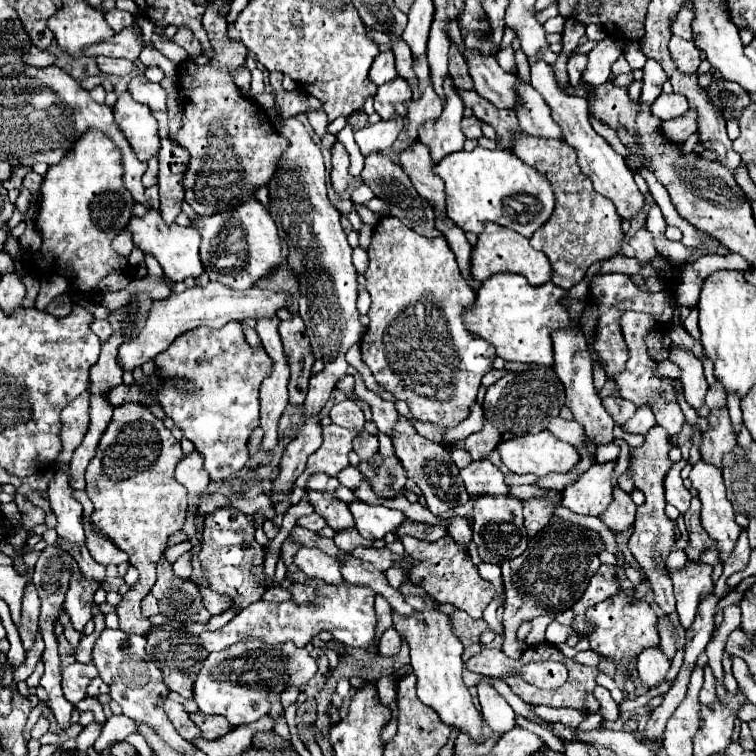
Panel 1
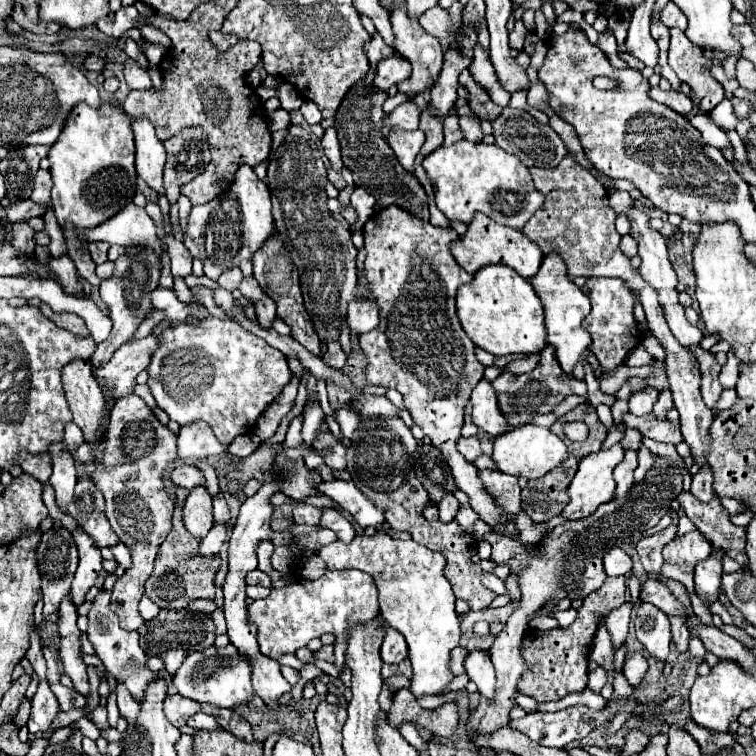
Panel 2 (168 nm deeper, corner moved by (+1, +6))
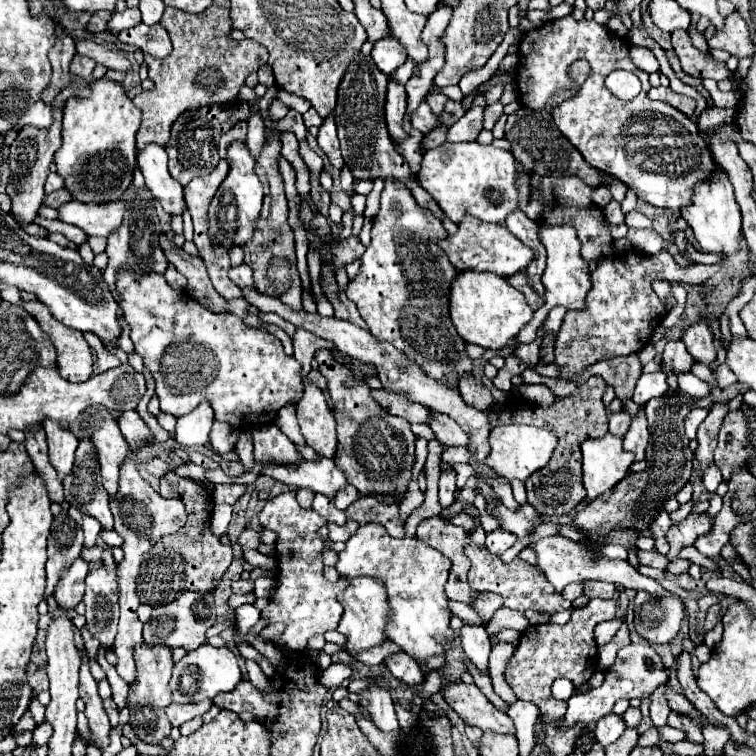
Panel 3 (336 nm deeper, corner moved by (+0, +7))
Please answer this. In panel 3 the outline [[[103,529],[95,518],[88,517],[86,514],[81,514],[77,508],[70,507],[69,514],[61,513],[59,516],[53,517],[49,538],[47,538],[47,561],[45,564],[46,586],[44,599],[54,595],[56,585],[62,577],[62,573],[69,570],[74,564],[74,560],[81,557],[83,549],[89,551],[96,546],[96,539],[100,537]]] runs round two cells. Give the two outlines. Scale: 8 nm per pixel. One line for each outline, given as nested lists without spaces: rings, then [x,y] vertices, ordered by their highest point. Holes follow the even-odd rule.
[[[70,507],[68,515],[70,515],[83,530],[85,537],[83,549],[89,551],[89,549],[96,546],[96,539],[100,537],[103,531],[100,522],[95,518],[88,517],[86,514],[81,514],[78,509],[74,507]]]
[[[61,513],[53,517],[49,538],[47,538],[44,599],[54,595],[62,573],[69,570],[74,560],[81,557],[84,539],[81,526],[70,515]]]

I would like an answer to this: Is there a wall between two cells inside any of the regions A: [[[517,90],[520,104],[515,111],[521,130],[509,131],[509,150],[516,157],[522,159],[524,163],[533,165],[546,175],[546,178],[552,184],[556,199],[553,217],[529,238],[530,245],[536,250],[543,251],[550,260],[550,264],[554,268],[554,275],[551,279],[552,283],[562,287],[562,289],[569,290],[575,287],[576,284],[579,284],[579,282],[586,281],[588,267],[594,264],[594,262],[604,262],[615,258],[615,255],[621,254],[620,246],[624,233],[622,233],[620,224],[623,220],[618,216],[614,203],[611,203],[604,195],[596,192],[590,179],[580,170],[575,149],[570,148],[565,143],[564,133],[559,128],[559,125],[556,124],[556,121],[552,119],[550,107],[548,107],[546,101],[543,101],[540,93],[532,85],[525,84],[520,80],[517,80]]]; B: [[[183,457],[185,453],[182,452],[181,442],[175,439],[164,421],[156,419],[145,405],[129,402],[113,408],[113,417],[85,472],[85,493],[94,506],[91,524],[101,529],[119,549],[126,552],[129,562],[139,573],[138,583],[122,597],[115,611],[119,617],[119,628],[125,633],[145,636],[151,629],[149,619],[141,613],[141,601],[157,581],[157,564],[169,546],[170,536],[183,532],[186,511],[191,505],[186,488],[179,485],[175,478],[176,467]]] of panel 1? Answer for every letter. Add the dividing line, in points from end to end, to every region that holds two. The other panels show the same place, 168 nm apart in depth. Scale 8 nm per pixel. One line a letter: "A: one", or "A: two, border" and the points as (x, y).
A: two, border (521, 130), (534, 136), (564, 141)
B: one

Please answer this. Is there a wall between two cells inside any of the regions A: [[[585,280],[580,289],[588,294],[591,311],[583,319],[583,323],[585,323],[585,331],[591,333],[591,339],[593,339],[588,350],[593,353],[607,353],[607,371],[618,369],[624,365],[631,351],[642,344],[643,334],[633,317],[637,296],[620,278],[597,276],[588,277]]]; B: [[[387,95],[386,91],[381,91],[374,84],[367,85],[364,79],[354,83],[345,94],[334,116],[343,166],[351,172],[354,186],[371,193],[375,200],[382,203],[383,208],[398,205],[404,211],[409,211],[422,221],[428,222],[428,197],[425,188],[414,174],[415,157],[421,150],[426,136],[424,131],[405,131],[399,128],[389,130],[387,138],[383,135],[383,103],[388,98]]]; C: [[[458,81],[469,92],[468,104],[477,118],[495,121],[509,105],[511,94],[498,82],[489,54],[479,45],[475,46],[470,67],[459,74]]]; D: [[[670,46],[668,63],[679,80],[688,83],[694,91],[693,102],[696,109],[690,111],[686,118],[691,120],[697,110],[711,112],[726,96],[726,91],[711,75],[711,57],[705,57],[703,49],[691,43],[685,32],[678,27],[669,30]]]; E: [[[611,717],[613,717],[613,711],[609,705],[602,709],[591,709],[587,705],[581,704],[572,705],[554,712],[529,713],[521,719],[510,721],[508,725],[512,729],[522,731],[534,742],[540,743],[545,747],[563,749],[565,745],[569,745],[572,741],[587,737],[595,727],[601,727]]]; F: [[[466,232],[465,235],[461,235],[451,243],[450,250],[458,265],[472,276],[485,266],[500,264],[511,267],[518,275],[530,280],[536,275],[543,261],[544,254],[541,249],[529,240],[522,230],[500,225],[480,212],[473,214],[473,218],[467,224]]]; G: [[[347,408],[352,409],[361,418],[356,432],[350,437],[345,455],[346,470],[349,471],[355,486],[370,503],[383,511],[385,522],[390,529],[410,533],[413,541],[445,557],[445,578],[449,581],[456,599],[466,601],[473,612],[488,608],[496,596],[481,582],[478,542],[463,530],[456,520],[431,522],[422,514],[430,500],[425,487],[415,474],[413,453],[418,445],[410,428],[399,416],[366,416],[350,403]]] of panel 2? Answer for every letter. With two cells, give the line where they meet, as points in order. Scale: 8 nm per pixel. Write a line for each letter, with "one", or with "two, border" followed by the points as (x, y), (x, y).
A: one
B: two, border (386, 138), (386, 142), (392, 148), (397, 161), (406, 170), (413, 172)
C: two, border (468, 69), (488, 96), (502, 108)
D: one
E: one
F: one
G: one

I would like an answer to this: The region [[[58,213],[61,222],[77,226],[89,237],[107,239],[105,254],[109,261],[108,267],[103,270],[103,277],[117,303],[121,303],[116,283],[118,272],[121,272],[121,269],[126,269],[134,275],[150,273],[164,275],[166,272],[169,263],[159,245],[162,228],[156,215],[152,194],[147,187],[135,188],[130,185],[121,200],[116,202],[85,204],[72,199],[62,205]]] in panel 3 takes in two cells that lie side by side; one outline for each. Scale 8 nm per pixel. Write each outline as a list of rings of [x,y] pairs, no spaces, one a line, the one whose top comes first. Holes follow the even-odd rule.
[[[130,185],[129,189],[125,190],[121,200],[126,205],[126,213],[122,226],[118,230],[113,231],[113,234],[110,234],[107,238],[105,254],[107,254],[109,261],[108,267],[103,270],[104,281],[106,281],[106,285],[108,285],[113,298],[119,304],[121,303],[121,298],[120,293],[118,293],[116,280],[121,269],[126,269],[134,275],[150,273],[164,275],[169,264],[159,245],[162,228],[156,215],[157,212],[150,190],[147,187],[135,188],[133,185]]]
[[[72,199],[62,205],[58,213],[61,222],[77,226],[89,237],[107,239],[122,226],[126,205],[122,200],[85,204]]]

